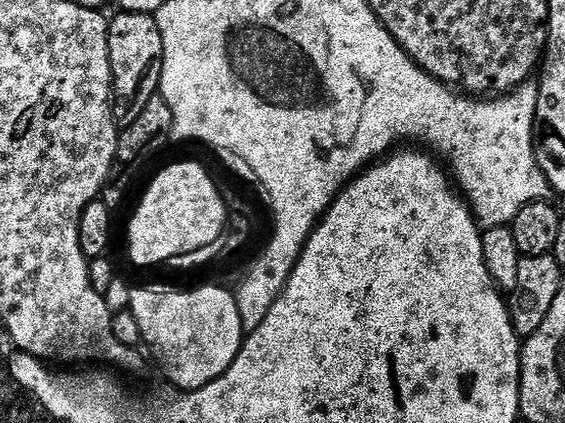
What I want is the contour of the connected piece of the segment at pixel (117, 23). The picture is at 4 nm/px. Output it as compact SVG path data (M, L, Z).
M146 12L115 13L116 17L108 20L108 64L112 67L111 95L114 103L111 105L113 117L121 125L134 122L142 110L146 110L146 100L157 95L160 87L160 75L164 65L164 47L162 34L156 25L155 15Z

